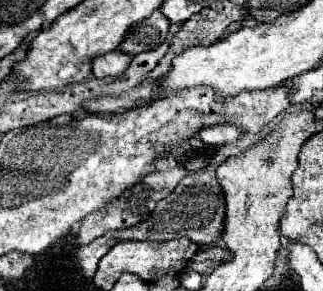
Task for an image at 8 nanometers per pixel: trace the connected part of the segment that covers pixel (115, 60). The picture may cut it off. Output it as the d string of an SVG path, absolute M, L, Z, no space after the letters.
M120 50L104 54L104 56L96 56L92 62L92 72L96 78L106 78L106 76L118 76L122 74L128 64L132 62L130 54L124 54Z

